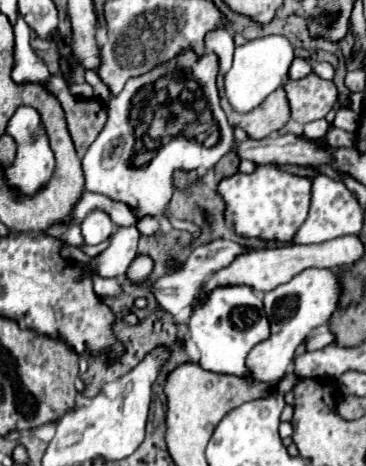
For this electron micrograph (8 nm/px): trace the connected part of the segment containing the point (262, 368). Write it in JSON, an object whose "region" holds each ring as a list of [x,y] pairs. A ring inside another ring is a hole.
{"region":[[[304,269],[288,283],[278,285],[276,289],[264,295],[264,311],[270,321],[270,339],[258,343],[248,353],[248,367],[256,381],[278,381],[292,363],[296,347],[306,339],[306,335],[328,323],[332,311],[336,311],[336,303],[340,303],[340,271],[338,269]]]}

